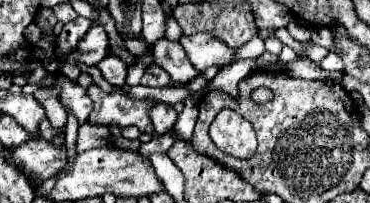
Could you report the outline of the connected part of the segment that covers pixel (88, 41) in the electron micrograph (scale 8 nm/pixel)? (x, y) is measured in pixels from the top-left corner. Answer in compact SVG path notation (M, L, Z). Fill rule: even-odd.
M92 24L86 36L78 42L76 50L64 58L64 64L86 64L86 66L96 66L108 50L108 36L102 26Z

